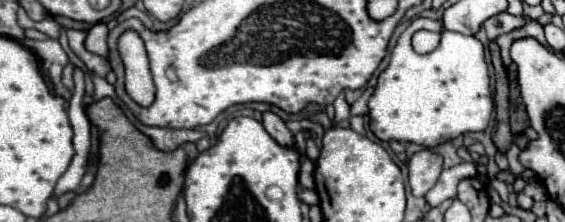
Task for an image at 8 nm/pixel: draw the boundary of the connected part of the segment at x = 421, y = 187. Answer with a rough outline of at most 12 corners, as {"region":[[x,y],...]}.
{"region":[[421,149],[409,159],[415,197],[437,183],[443,157]]}

